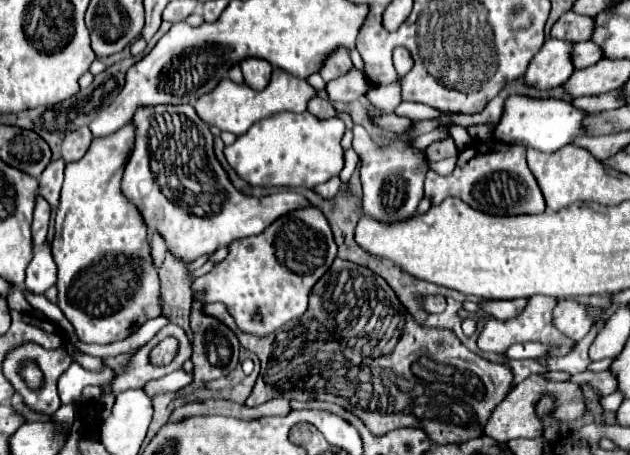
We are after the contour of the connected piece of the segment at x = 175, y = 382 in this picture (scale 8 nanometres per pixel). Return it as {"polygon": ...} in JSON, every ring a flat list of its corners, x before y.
{"polygon":[[178,369,178,371,170,373,170,375,166,375,166,377,158,379,158,381,150,381,150,383,144,387,144,391,146,391,148,397,152,397,152,395,158,395,158,393,178,391,178,389,190,385,190,383,192,383,192,373,186,373,184,369]]}

